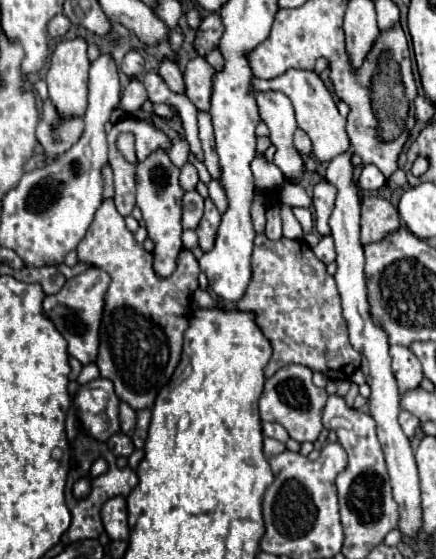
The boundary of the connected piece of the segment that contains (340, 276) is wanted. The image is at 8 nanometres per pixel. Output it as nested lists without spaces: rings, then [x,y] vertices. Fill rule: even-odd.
[[[342,153],[330,161],[330,165],[326,169],[326,181],[338,189],[336,207],[330,215],[330,229],[332,229],[332,237],[334,237],[336,253],[338,253],[338,259],[336,259],[338,271],[336,271],[334,279],[338,285],[340,299],[342,299],[342,309],[344,309],[344,319],[346,319],[348,333],[350,333],[350,343],[362,355],[362,371],[366,375],[366,383],[372,389],[368,405],[370,405],[370,415],[374,417],[374,421],[378,425],[378,439],[380,439],[384,455],[386,455],[386,467],[388,467],[388,475],[390,475],[394,501],[400,507],[398,529],[402,535],[408,535],[414,541],[414,529],[418,529],[418,497],[420,497],[418,471],[416,471],[416,461],[414,461],[414,451],[410,447],[410,441],[398,422],[401,411],[400,395],[391,370],[388,337],[386,337],[386,331],[382,327],[378,327],[370,315],[366,277],[364,277],[364,249],[360,243],[360,197],[358,197],[356,185],[352,181],[350,153]]]

